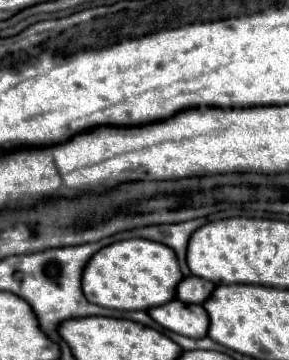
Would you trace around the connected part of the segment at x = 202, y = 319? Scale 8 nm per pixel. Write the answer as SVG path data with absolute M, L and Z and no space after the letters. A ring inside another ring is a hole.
M173 299L173 303L155 307L155 311L149 311L149 315L163 329L169 329L185 337L201 339L201 337L207 337L207 331L209 331L209 317L203 305L185 305L185 303L179 303L179 299Z

